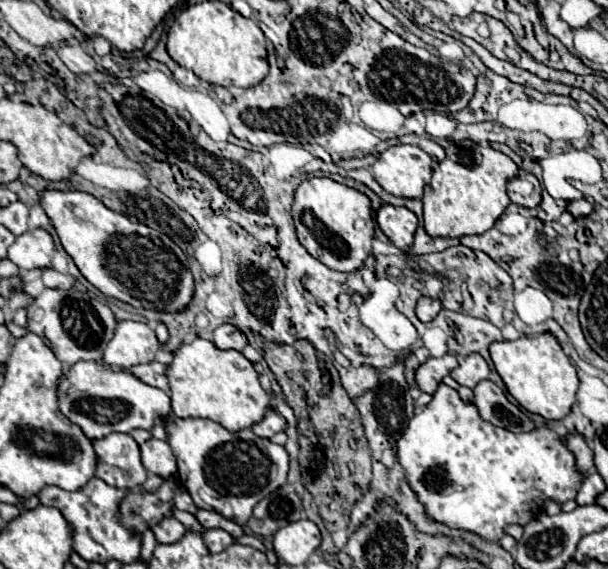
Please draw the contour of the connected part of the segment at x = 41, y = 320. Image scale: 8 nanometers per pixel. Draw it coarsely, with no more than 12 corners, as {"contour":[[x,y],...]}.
{"contour":[[43,290],[27,328],[65,364],[99,362],[115,330],[107,304]]}

